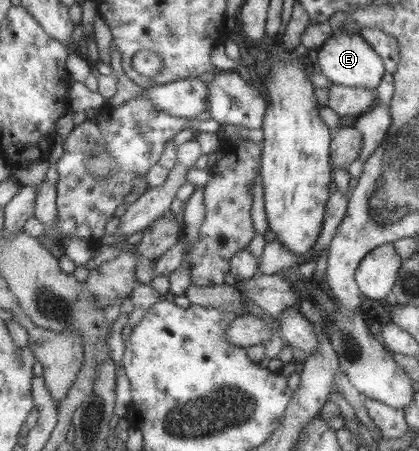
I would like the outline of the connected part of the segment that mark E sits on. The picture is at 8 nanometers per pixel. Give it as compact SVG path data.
M337 28L317 51L317 69L333 84L348 87L377 88L384 72L381 58L363 41L359 34Z

